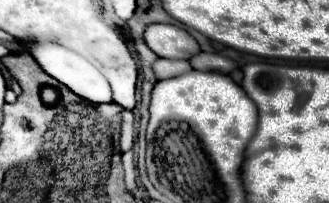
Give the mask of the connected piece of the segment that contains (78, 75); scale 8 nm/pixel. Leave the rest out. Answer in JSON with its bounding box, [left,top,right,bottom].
[26,44,112,104]

